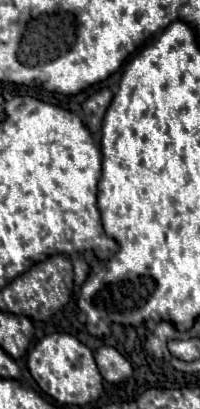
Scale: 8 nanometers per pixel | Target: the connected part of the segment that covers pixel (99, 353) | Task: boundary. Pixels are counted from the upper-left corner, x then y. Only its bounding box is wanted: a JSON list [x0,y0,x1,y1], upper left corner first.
[94,346,132,382]

